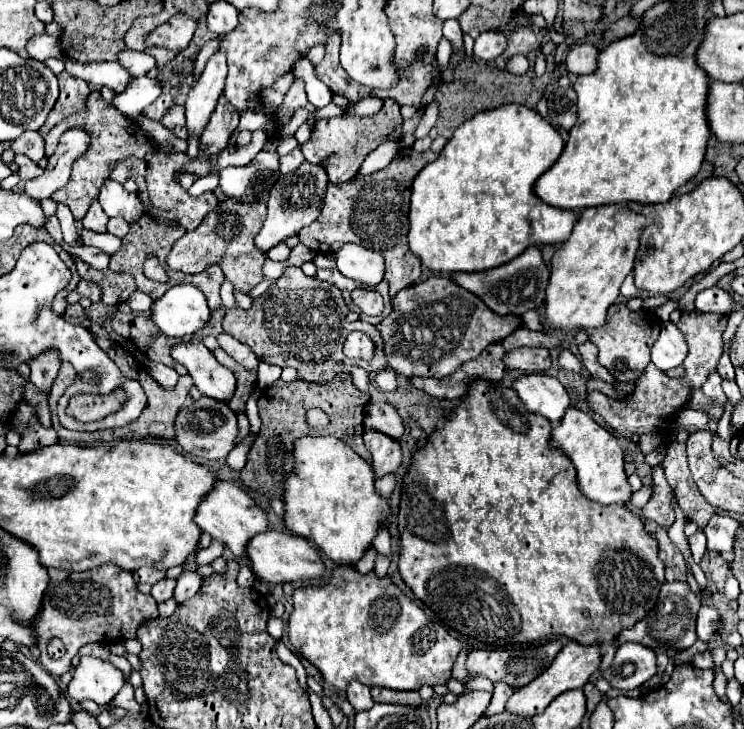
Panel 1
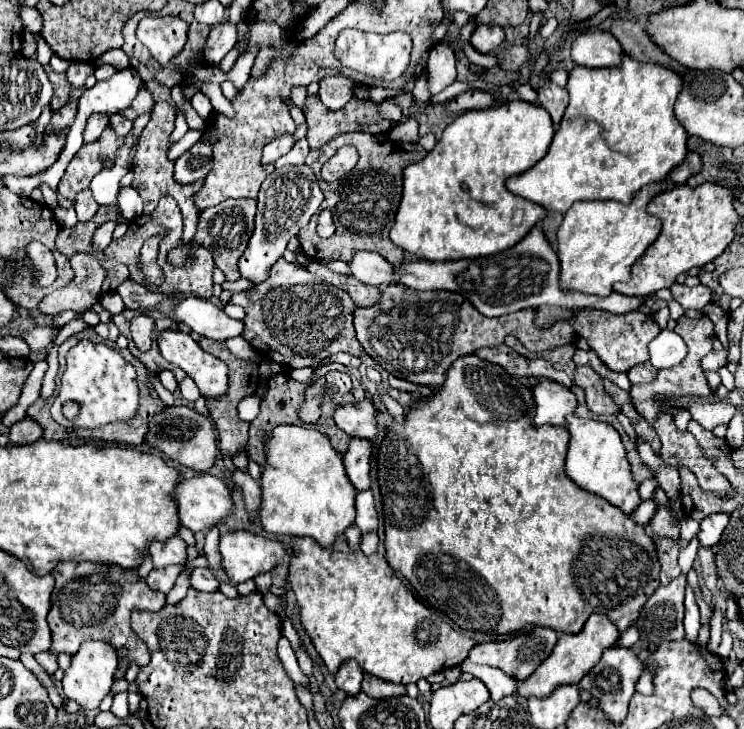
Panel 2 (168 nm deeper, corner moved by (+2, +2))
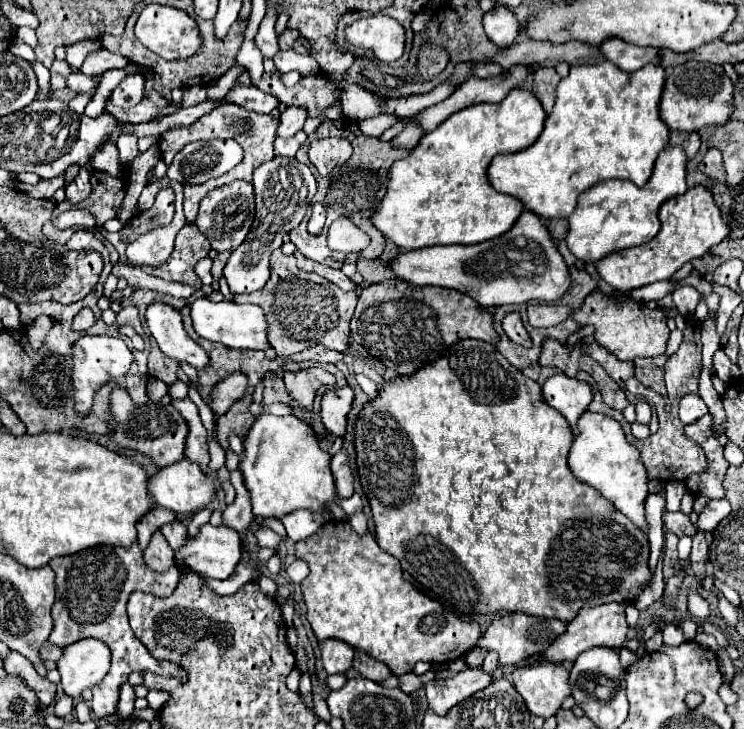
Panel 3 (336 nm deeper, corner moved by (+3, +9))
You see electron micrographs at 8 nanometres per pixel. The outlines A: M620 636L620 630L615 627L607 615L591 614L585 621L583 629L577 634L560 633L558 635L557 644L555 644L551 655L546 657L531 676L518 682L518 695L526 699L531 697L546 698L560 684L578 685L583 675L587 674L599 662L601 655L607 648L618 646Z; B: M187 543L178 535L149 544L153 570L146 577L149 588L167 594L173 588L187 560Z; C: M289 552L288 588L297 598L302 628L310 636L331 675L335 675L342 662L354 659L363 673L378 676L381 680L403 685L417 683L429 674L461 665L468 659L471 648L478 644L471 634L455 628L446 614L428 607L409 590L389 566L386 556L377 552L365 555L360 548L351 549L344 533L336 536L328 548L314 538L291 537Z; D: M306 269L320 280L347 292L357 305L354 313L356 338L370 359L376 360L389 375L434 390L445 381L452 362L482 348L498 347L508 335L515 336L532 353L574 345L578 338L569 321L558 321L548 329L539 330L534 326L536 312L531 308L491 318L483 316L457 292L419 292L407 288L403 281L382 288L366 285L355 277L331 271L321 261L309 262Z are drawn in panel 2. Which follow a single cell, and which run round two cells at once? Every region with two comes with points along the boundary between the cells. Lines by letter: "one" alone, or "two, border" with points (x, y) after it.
A: one
B: two, border (184, 566), (182, 564), (167, 564), (162, 567), (154, 567)
C: one
D: two, border (381, 288), (379, 290), (380, 295), (374, 303), (358, 307)

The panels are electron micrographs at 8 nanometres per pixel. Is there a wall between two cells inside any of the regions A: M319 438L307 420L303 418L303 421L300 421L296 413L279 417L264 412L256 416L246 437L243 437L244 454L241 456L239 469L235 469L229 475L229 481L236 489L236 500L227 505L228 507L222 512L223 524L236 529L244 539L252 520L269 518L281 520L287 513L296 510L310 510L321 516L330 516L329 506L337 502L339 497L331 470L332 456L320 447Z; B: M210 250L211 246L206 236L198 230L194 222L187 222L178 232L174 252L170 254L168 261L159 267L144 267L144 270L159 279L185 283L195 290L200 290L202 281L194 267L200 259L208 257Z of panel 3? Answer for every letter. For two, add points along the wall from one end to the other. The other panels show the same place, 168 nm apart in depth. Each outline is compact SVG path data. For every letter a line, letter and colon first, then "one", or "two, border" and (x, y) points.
A: two, border (239, 468), (242, 480), (249, 492), (250, 510), (255, 519)
B: one

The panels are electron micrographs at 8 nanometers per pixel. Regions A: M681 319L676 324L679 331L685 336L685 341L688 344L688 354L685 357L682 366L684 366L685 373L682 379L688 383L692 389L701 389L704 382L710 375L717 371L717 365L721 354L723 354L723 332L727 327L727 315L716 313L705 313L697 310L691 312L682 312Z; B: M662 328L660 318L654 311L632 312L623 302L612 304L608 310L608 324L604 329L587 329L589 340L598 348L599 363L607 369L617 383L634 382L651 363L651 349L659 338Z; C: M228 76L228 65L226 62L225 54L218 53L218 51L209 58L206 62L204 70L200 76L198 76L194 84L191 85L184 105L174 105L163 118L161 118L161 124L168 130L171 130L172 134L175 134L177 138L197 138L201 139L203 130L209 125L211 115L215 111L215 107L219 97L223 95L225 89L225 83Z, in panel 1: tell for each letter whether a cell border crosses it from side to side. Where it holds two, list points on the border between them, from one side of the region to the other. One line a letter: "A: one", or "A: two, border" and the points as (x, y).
A: one
B: one
C: two, border (184, 105), (185, 121), (187, 137)

